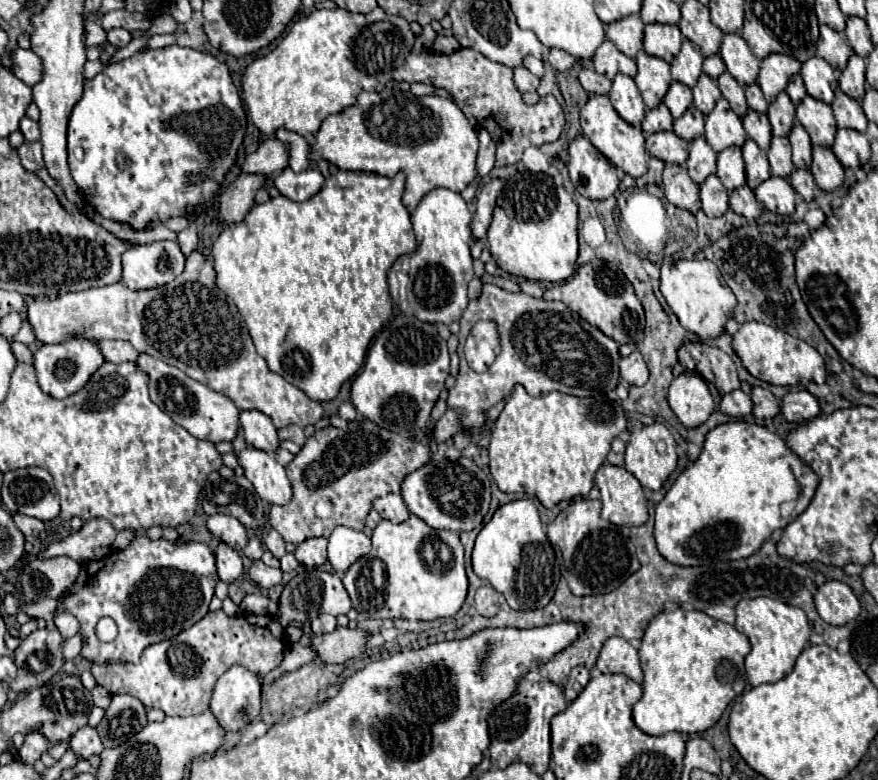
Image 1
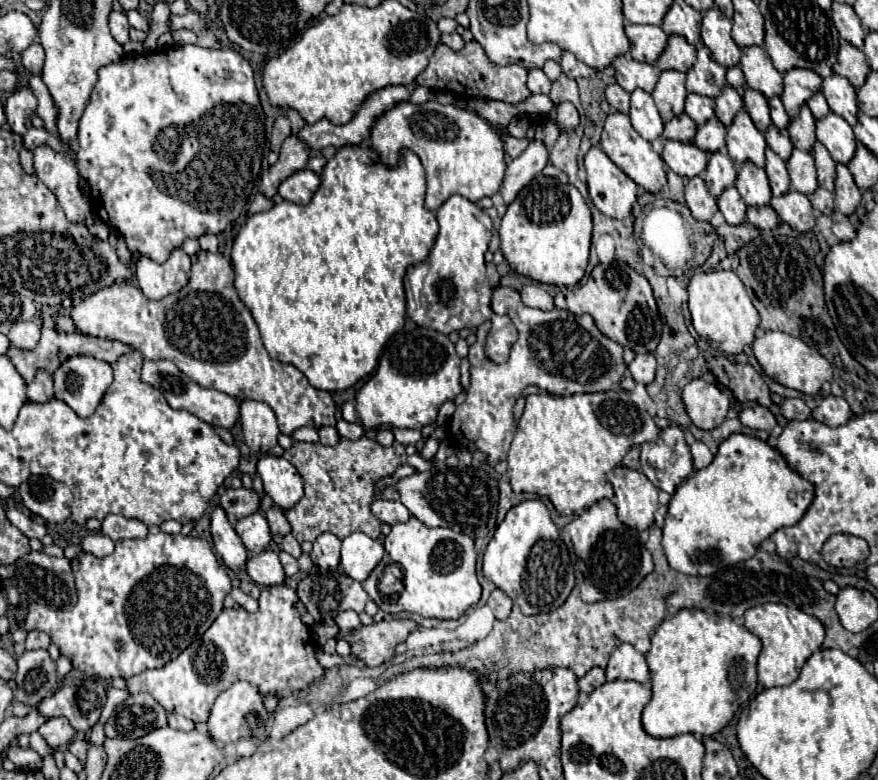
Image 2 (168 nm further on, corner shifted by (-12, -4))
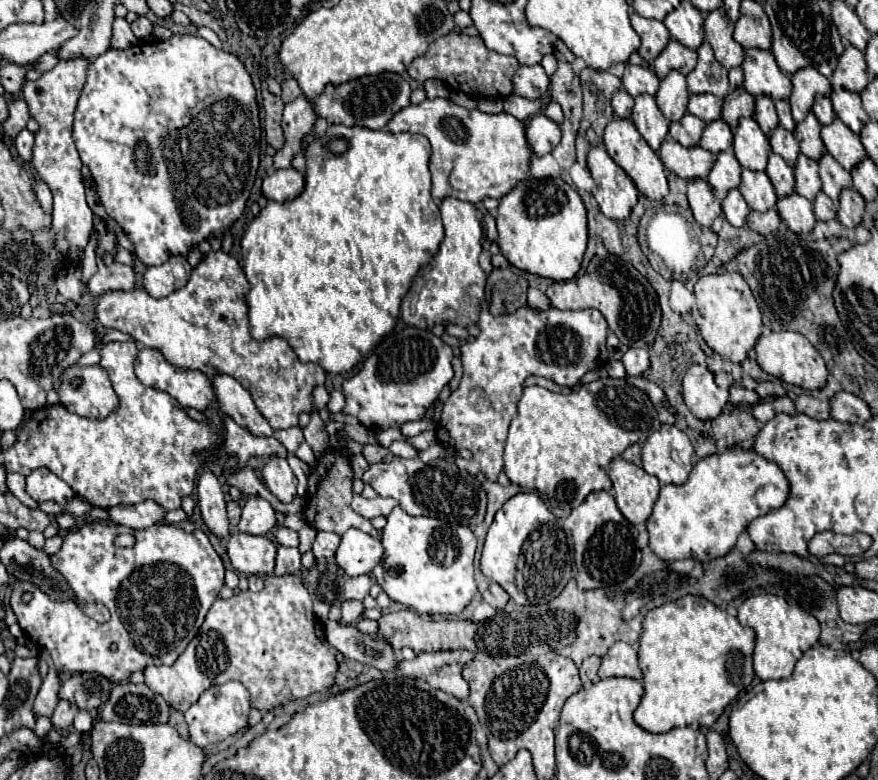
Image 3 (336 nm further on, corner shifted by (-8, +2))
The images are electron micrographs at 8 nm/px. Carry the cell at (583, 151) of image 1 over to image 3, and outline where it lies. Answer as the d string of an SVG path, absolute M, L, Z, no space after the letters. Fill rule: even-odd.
M605 148L591 150L587 166L595 180L593 196L601 212L611 220L629 218L633 206L637 204L637 188L633 180L611 160ZM617 170L619 170L619 184L617 184Z

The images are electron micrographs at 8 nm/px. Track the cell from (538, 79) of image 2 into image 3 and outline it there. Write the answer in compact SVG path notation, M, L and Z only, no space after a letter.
M541 64L519 66L511 82L513 82L513 94L523 96L527 100L541 98L549 88L549 76L545 74Z

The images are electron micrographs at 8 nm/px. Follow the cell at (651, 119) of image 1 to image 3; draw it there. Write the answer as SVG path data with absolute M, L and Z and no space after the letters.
M685 114L679 122L671 122L669 134L671 134L671 138L675 138L681 146L693 148L693 146L699 144L705 126L707 126L707 124L705 124L703 120L695 118L693 114Z

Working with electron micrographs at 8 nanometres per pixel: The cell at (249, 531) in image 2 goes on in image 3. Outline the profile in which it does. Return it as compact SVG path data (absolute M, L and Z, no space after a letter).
M253 496L243 506L241 522L237 528L239 528L239 532L261 536L261 534L267 534L275 524L277 524L277 518L275 518L273 506L267 500Z

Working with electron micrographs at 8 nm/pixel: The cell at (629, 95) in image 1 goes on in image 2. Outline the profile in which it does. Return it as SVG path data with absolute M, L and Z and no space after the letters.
M637 88L631 92L631 124L633 128L649 142L657 140L663 134L663 120L657 112L657 106L649 92Z

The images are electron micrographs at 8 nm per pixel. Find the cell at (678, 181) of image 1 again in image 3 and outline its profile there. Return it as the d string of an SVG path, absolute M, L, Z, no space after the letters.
M691 180L689 190L687 190L687 198L689 198L691 212L699 224L711 228L713 220L717 216L723 216L721 202L713 196L713 190L705 180Z

